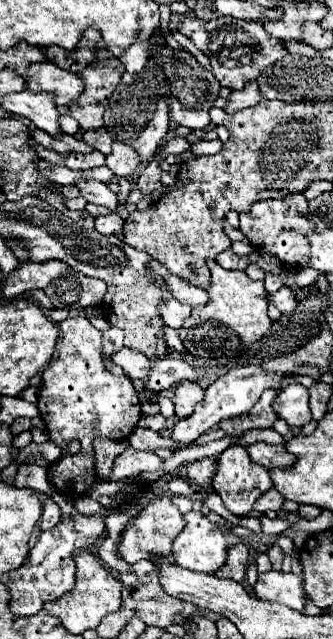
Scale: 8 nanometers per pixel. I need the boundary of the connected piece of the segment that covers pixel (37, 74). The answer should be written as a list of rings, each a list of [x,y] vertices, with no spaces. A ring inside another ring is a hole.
[[[39,62],[29,66],[27,90],[55,94],[57,106],[69,106],[83,92],[83,80],[51,62]]]

